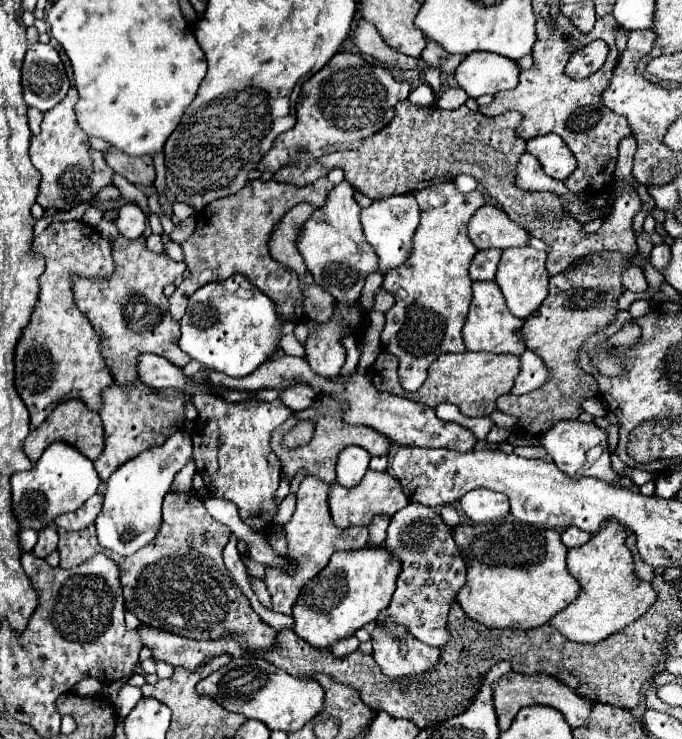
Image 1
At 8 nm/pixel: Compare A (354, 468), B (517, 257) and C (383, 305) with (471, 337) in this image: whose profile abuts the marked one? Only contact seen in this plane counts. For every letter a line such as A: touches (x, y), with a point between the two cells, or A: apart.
A: apart
B: touches (505, 302)
C: apart

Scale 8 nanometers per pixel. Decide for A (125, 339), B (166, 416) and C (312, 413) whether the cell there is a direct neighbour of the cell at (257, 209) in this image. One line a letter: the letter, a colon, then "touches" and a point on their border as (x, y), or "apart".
A: touches (169, 313)
B: apart
C: apart

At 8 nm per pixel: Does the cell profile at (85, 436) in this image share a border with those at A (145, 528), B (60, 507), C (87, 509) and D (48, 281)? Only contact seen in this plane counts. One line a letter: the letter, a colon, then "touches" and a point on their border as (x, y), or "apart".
A: apart
B: touches (68, 445)
C: apart
D: touches (62, 402)

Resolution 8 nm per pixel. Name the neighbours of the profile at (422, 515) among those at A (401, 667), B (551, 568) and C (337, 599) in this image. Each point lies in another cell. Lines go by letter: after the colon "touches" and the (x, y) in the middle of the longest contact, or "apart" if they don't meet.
A: touches (409, 634)
B: touches (463, 560)
C: touches (395, 581)

